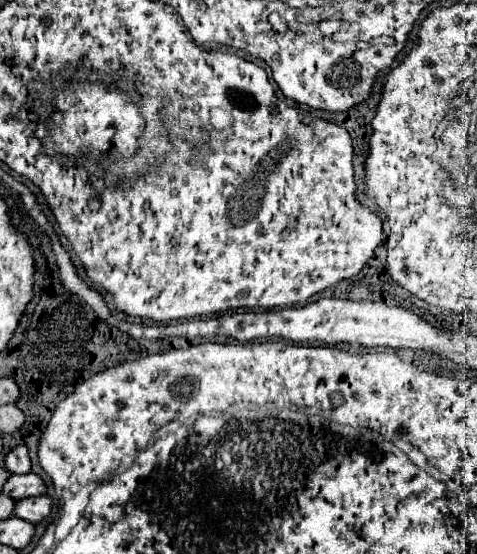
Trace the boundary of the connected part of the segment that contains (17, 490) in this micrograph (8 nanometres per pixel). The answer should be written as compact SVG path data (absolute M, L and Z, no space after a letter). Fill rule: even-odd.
M27 473L27 475L11 475L11 479L5 483L3 493L9 495L11 499L19 501L25 497L37 497L37 495L45 495L47 487L43 483L43 479L35 473Z

